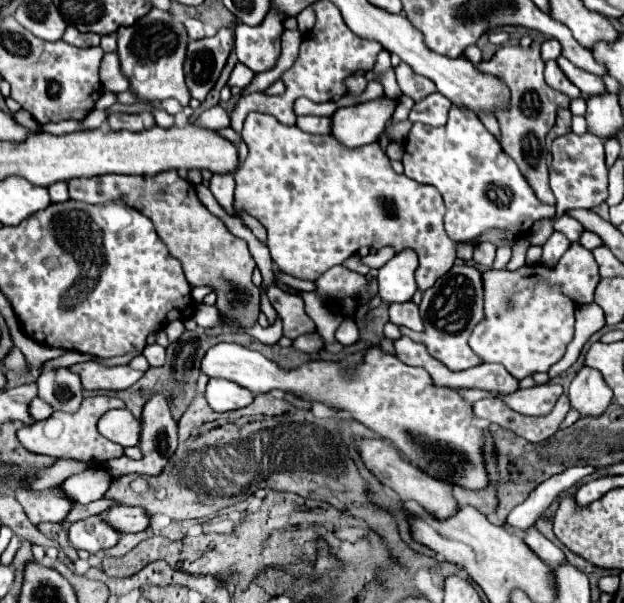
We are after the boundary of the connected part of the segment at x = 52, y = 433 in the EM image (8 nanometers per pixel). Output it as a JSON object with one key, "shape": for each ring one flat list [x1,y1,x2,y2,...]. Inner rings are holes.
{"shape":[[89,396,83,400,81,408,75,414,53,412,47,420,25,424,17,430,19,442,37,454,47,454,53,458,75,458,75,460,109,460,123,454,123,446,109,442,97,432,97,420,111,408,125,408,125,402,115,396]]}

